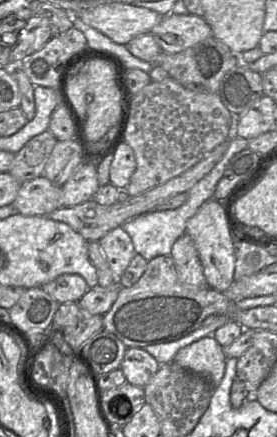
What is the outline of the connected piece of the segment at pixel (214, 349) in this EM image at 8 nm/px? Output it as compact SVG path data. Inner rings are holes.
M210 336L180 349L173 359L180 367L205 377L214 388L223 379L226 360L223 347Z

